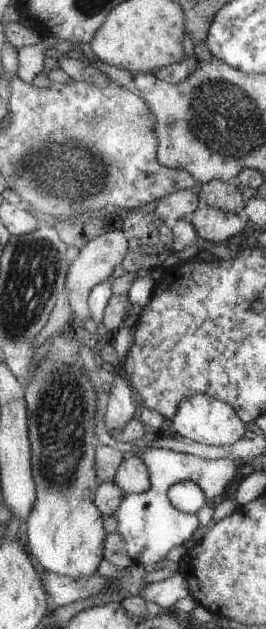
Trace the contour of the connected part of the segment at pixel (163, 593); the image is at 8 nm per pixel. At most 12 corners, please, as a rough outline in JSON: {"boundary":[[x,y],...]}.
{"boundary":[[182,572],[150,583],[140,595],[145,602],[173,612],[191,585]]}

